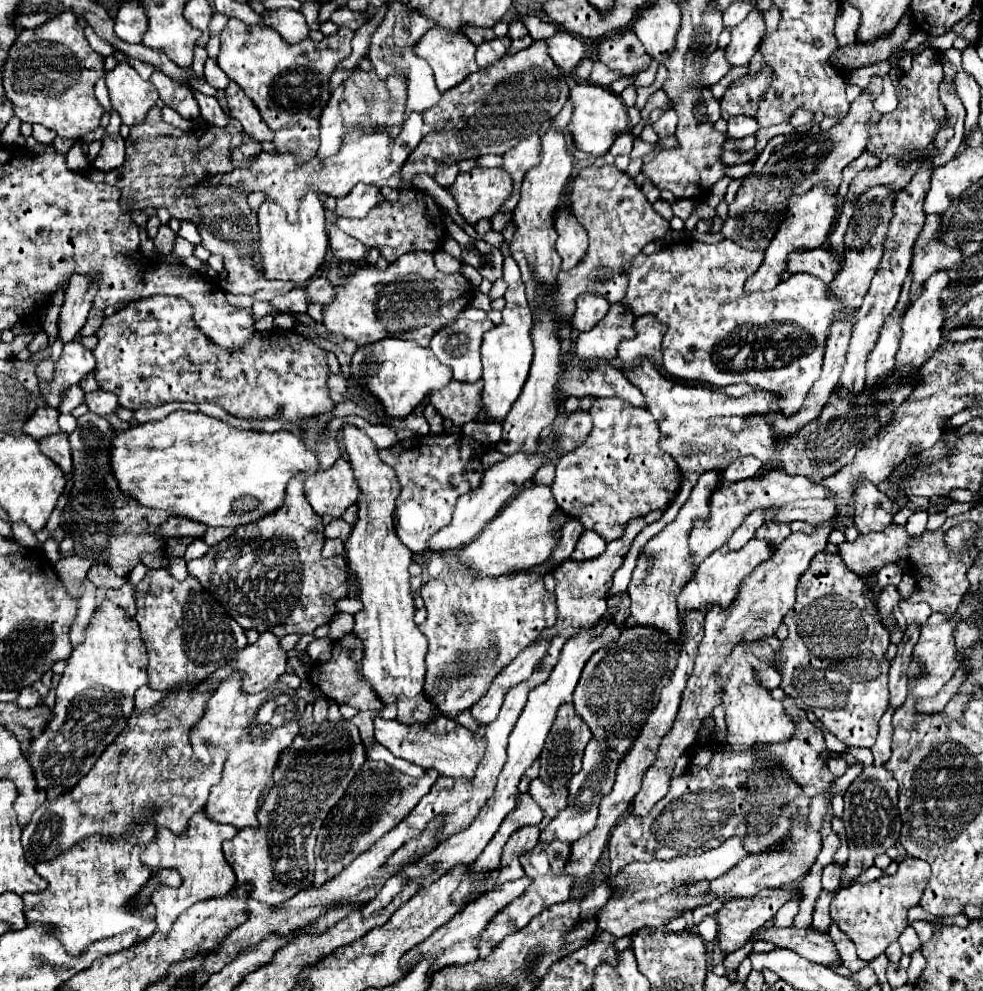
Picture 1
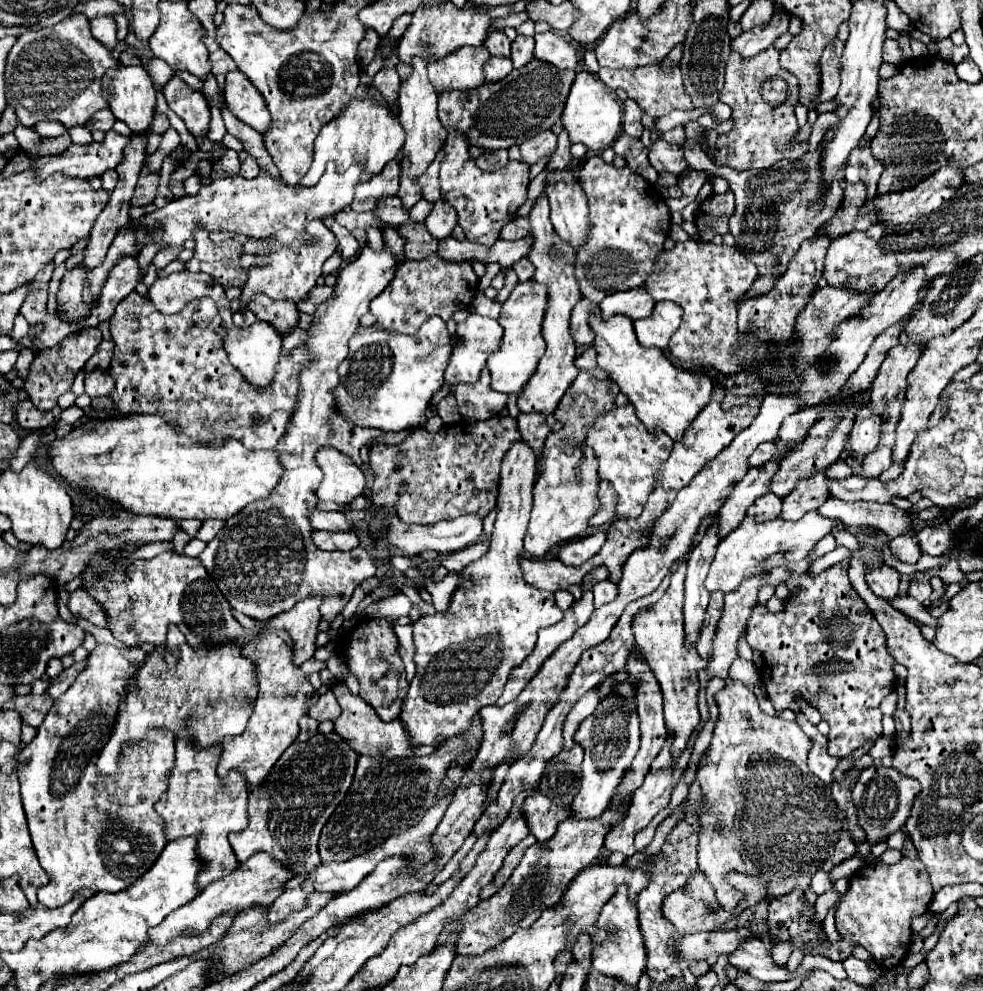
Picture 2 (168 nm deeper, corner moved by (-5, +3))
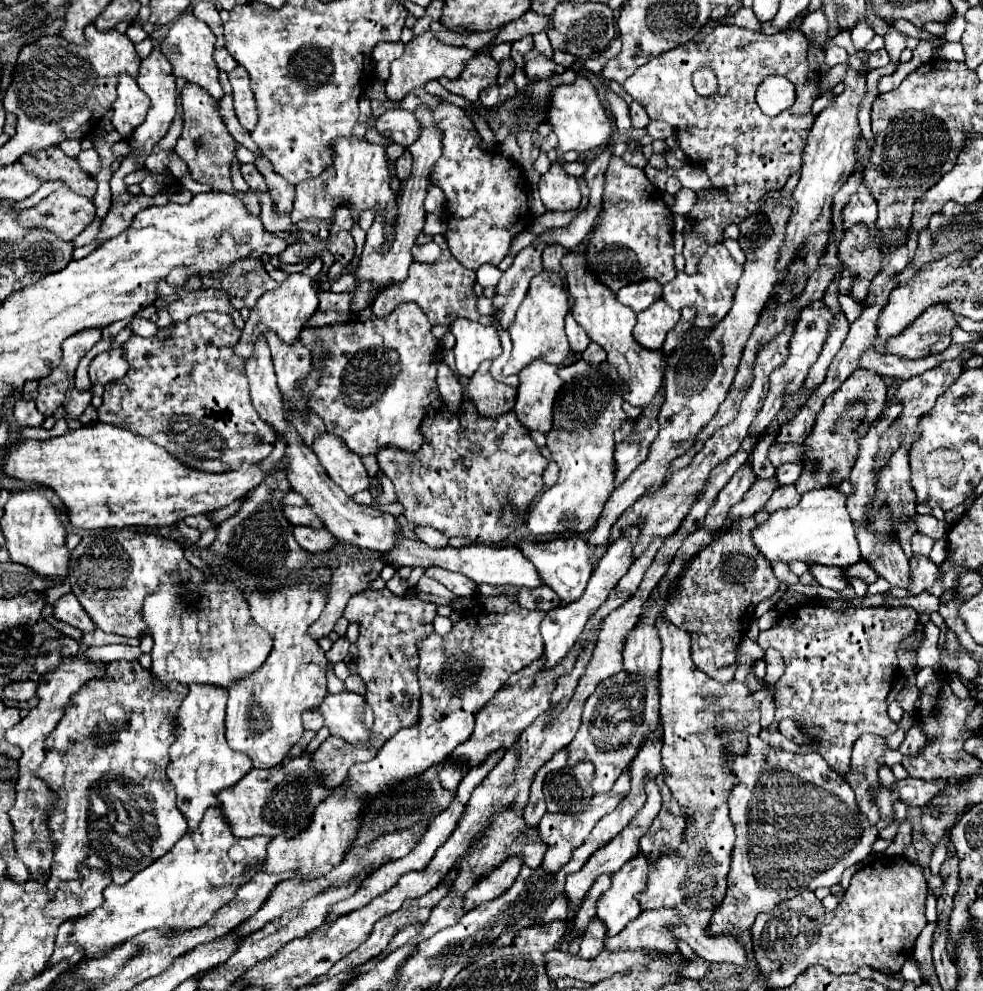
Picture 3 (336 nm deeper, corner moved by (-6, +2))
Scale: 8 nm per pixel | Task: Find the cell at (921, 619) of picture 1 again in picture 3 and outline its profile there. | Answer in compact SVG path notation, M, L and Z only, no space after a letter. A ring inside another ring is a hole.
M916 557L910 559L910 587L908 589L891 588L890 595L895 598L914 597L924 593L928 587L936 583L937 565L930 557Z

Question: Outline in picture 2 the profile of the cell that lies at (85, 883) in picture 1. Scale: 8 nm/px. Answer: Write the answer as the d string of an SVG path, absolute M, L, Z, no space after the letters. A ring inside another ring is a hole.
M97 644L97 648L89 652L87 668L77 676L75 684L53 702L53 708L39 726L35 740L27 744L19 756L17 772L23 806L29 820L29 832L39 864L49 876L49 884L37 890L39 902L47 908L67 904L81 888L93 888L99 892L125 890L153 866L167 844L167 836L163 834L163 818L159 818L153 804L165 792L167 772L173 768L175 734L151 732L147 738L143 738L143 742L135 742L135 746L123 746L121 770L115 774L115 778L107 778L95 770L95 762L115 728L119 700L125 694L129 682L135 678L139 670L137 664L145 662L145 656L147 654L141 648L119 650L109 644Z

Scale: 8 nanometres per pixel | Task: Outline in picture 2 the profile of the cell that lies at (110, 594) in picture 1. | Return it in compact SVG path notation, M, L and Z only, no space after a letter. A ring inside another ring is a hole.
M75 590L75 592L71 592L67 606L69 606L69 610L77 618L83 618L83 620L87 620L93 626L105 626L107 624L103 608L87 594L87 590Z

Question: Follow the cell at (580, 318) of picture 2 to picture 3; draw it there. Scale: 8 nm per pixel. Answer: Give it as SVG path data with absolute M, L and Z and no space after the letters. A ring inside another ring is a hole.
M572 313L566 315L566 335L568 335L568 341L570 341L570 349L572 349L574 353L582 353L582 351L588 347L588 343L590 343L588 335L586 335L586 333L582 331L582 327L576 323L576 319L574 319Z

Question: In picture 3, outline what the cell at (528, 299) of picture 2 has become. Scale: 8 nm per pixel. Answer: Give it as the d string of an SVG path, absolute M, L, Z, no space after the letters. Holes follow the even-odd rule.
M542 271L540 275L536 275L530 283L530 289L526 293L526 299L522 301L516 319L510 323L508 333L512 337L512 355L510 361L506 363L506 367L502 369L502 375L518 375L524 365L532 363L538 357L548 356L549 363L565 366L570 357L570 347L568 347L568 339L564 333L564 317L568 313L568 297L564 293L562 287L562 279L560 275L552 275L550 271Z

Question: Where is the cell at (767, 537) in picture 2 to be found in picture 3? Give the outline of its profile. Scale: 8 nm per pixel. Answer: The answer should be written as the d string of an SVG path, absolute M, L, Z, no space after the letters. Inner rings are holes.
M840 491L804 493L796 507L774 511L768 521L760 523L750 531L750 537L760 555L770 563L806 561L846 567L862 559L858 551L856 531L846 509L846 495L842 495Z

